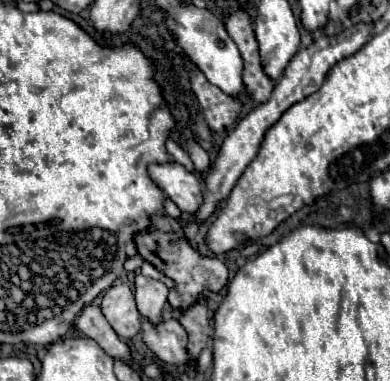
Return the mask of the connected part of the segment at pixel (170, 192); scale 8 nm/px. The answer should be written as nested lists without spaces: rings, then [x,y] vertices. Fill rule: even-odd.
[[[176,161],[152,163],[148,165],[148,175],[164,191],[164,195],[180,207],[180,211],[192,215],[202,205],[202,185],[184,165]]]

